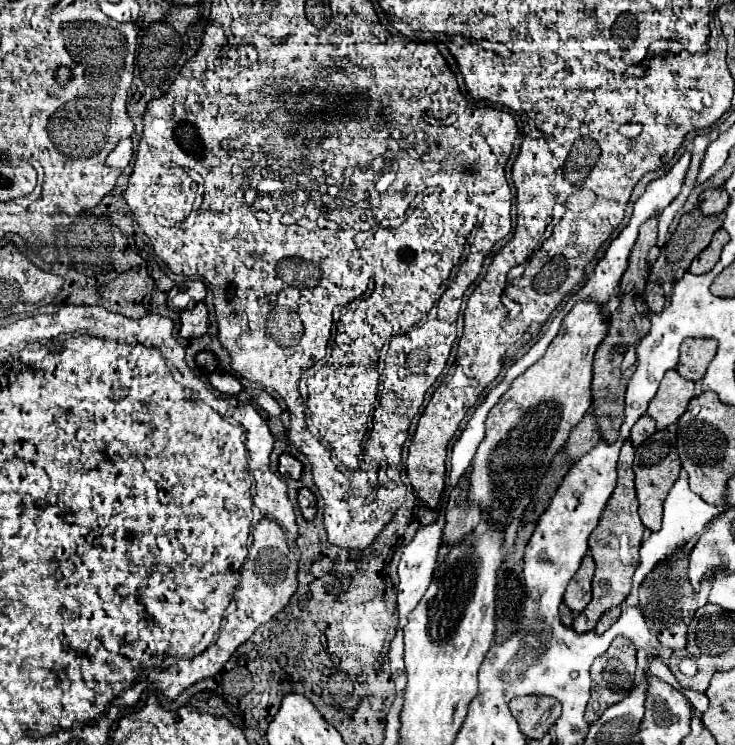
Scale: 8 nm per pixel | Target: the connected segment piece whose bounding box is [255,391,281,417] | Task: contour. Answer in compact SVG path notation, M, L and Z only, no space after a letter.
M265 391L255 392L255 402L259 404L270 416L278 417L281 414L281 408L276 400Z

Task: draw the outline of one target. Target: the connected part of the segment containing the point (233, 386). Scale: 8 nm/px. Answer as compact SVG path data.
M215 370L211 376L209 376L209 382L213 388L217 388L219 392L223 394L239 394L243 390L241 382L237 380L237 376L229 374L229 372L221 372L221 370Z

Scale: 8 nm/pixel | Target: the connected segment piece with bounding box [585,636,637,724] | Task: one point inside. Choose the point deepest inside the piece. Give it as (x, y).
(613, 673)

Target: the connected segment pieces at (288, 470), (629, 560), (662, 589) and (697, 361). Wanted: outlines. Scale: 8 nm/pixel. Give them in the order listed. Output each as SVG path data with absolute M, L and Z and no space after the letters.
M281 454L281 458L279 458L279 472L281 472L281 476L285 476L285 478L293 478L293 480L299 480L301 478L301 474L303 474L303 464L295 458L295 456L291 456L291 454Z
M629 440L621 448L617 472L619 472L617 488L605 506L605 514L601 516L597 530L589 538L589 552L597 564L597 570L595 570L595 578L593 578L593 598L591 598L589 606L573 622L573 630L577 630L577 632L593 630L603 612L607 612L611 606L619 606L629 596L633 570L639 564L639 548L641 548L645 526L641 524L641 518L637 514L639 504L635 498L635 486L633 486L633 478L635 478L635 474L633 474L633 444Z
M683 550L683 554L677 556L673 562L665 562L657 570L653 570L653 574L649 574L649 578L643 582L639 590L639 602L641 602L639 608L645 616L649 630L657 636L657 640L663 646L669 646L673 650L681 650L687 646L687 626L693 620L695 612L707 604L709 590L711 590L711 580L705 578L705 582L701 584L701 590L693 594L693 588L689 586L689 580L685 578L687 552L689 550Z
M689 338L681 344L681 356L677 372L691 382L699 382L705 376L709 362L713 360L717 350L717 342L711 338Z

